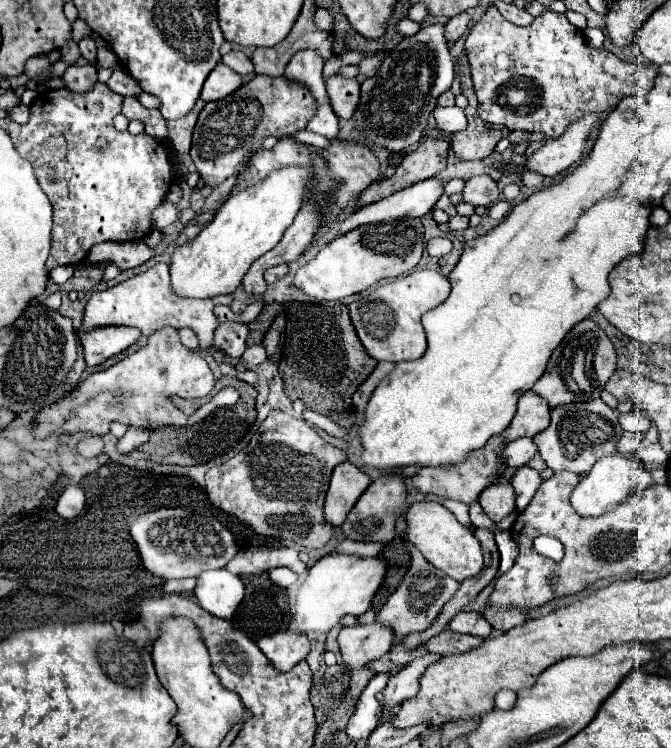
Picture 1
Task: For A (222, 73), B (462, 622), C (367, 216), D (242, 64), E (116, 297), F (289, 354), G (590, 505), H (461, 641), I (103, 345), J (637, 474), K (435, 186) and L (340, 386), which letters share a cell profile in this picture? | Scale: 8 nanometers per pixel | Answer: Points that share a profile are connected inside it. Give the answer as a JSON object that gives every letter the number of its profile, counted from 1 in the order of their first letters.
{"A":1,"B":2,"C":3,"D":4,"E":5,"F":6,"G":7,"H":8,"I":9,"J":7,"K":3,"L":6}

